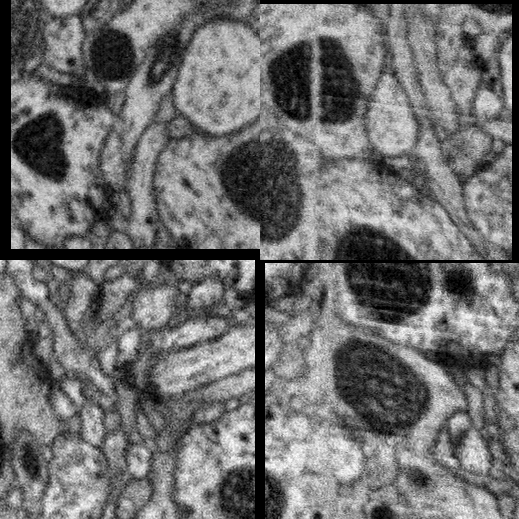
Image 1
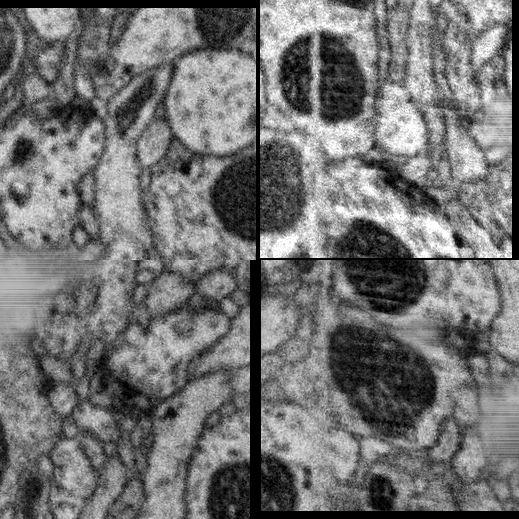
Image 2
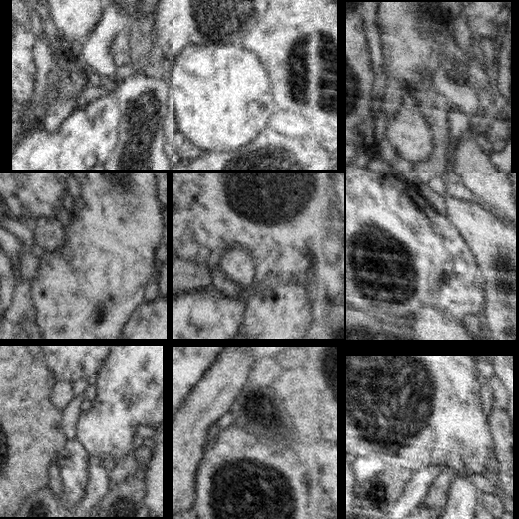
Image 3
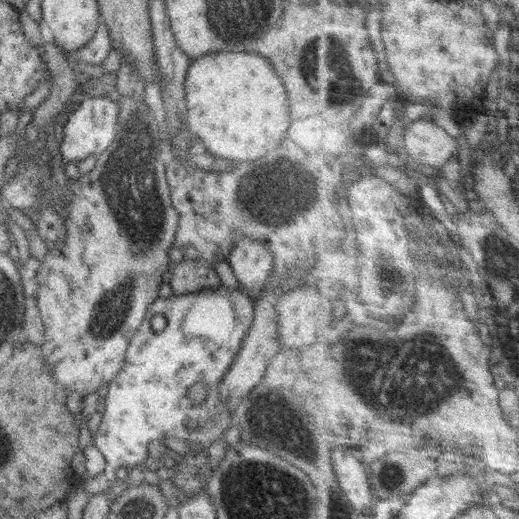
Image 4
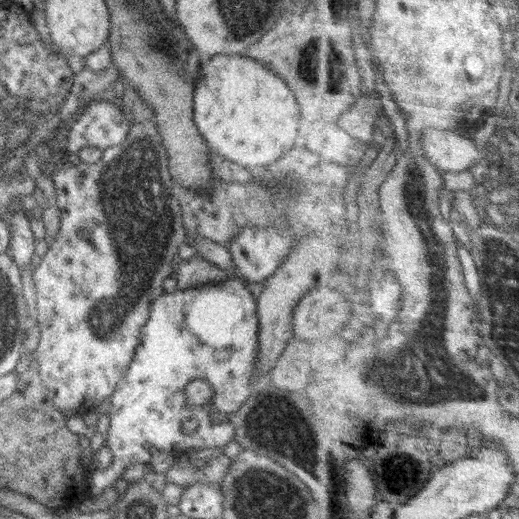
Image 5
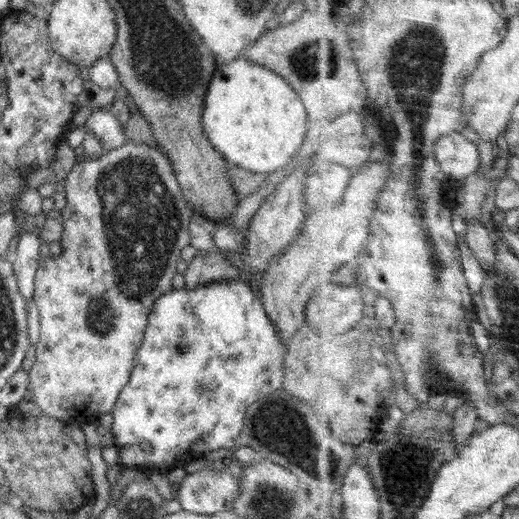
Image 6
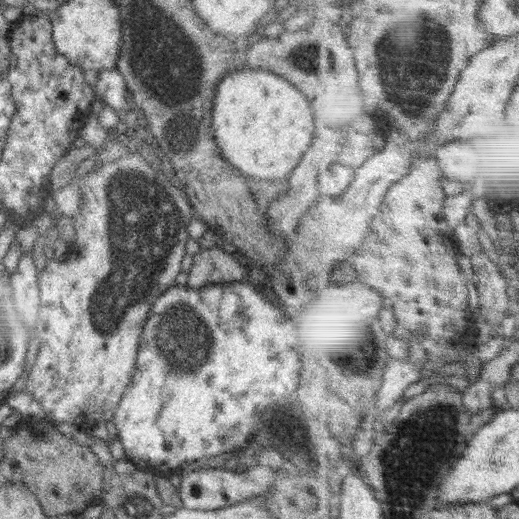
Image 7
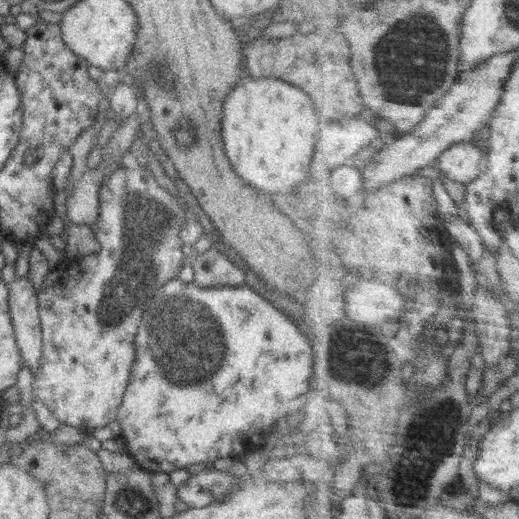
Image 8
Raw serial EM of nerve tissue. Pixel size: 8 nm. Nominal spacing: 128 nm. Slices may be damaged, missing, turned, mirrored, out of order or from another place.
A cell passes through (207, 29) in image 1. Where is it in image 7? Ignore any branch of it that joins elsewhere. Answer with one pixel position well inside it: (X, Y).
(263, 125)

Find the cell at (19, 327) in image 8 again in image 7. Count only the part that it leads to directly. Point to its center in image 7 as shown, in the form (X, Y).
(24, 284)

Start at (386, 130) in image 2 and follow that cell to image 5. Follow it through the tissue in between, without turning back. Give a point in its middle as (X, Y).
(450, 153)

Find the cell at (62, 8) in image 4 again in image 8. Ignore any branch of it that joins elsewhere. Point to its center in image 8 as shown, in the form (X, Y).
(102, 30)

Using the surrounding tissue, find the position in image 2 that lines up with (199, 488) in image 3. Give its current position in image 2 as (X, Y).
(198, 488)

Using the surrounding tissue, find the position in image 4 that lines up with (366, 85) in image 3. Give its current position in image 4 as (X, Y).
(375, 84)

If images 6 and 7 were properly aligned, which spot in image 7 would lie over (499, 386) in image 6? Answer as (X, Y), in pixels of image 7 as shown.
(499, 386)

